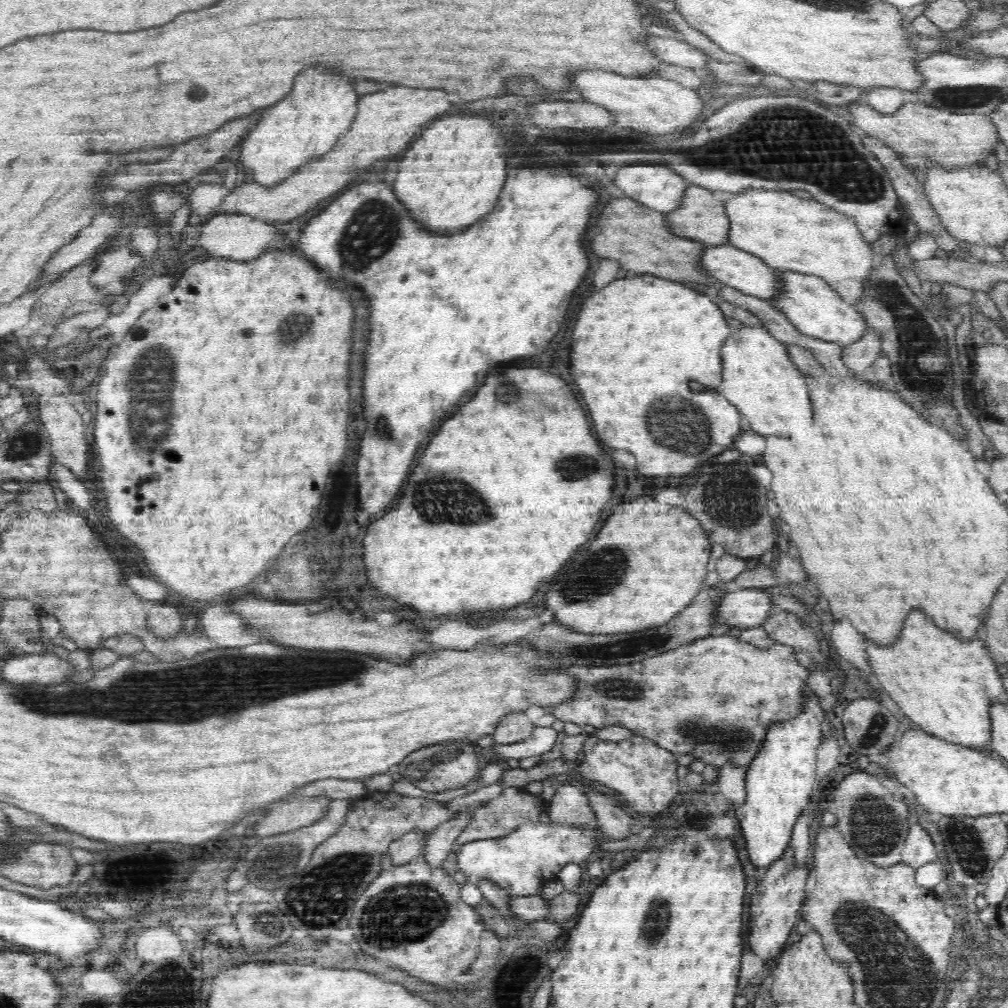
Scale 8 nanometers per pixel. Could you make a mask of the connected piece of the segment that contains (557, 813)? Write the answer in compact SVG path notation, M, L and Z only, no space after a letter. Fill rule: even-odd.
M566 781L557 784L556 794L549 804L549 817L555 823L588 823L593 827L597 821L585 791L577 783Z

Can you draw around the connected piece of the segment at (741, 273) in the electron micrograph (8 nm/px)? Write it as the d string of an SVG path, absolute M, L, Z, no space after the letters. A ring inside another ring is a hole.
M734 245L706 246L701 263L704 264L705 271L720 284L740 290L743 294L771 301L785 293L785 272L780 272L776 267L770 267L757 255L747 250L740 250Z

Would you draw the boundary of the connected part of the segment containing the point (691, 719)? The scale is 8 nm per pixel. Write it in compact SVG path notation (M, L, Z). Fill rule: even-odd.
M724 632L628 666L550 666L550 670L540 667L536 672L562 672L575 681L575 693L570 699L546 708L556 718L578 725L591 724L595 728L620 725L632 729L635 735L652 740L675 756L691 754L696 760L718 767L718 770L726 762L736 764L736 768L738 764L740 768L750 768L770 724L794 718L799 713L803 688L807 686L810 674L809 669L796 662L789 646L775 642L762 649Z

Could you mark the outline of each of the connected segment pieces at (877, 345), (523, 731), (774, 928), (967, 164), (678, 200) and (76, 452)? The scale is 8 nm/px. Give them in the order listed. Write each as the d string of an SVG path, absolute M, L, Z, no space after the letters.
M870 331L860 341L844 346L841 357L850 373L869 374L872 363L882 354L882 348L879 334Z
M511 711L503 715L495 728L494 740L497 744L514 744L532 736L534 723L522 711Z
M788 846L780 857L771 863L766 876L756 886L752 900L750 900L750 934L748 944L750 948L764 960L776 960L778 954L785 948L786 938L790 936L790 930L798 918L798 910L804 900L804 888L809 875L806 863L796 865L794 849Z
M863 101L850 103L848 110L853 116L851 121L853 124L864 130L867 136L877 138L888 148L891 148L904 160L908 168L913 171L914 169L918 170L922 174L926 174L930 164L939 165L939 168L944 170L969 169L974 166L988 165L986 160L990 156L994 156L994 148L997 148L1000 139L996 125L992 123L992 119L984 114L962 114L957 111L942 110L924 103L910 102L902 104L900 110L894 114L880 114Z
M634 163L630 166L624 166L624 168L616 168L614 174L616 174L614 184L624 192L624 196L628 196L636 202L642 202L648 208L654 208L654 210L662 211L665 214L681 208L685 190L690 186L681 174L671 167L662 165L662 163Z
M56 396L46 401L41 400L38 405L39 418L42 428L47 437L48 445L51 449L51 455L54 460L60 463L60 466L68 468L82 484L90 480L88 476L88 444L84 442L84 422L81 415L76 411L66 397Z

